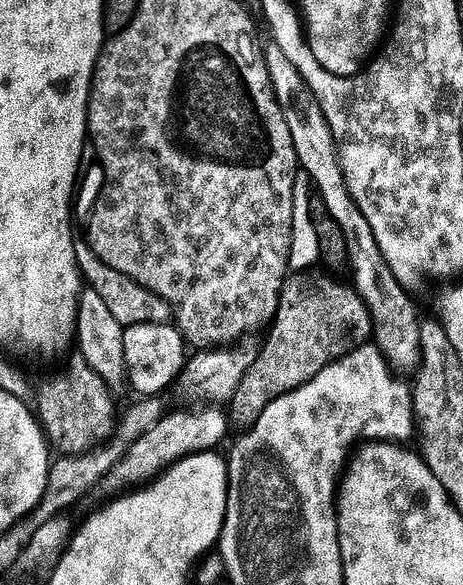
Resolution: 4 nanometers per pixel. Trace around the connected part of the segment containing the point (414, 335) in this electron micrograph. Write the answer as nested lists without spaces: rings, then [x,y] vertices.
[[[280,53],[274,54],[274,57],[266,56],[265,61],[277,98],[285,105],[286,121],[293,135],[294,148],[297,149],[300,166],[306,174],[308,172],[310,177],[317,181],[317,187],[329,215],[341,231],[353,275],[351,285],[365,301],[366,307],[370,309],[375,345],[386,357],[392,370],[399,373],[414,372],[418,370],[422,355],[420,349],[421,318],[419,319],[417,309],[406,292],[408,291],[406,286],[392,273],[384,260],[376,238],[373,237],[368,219],[363,217],[349,195],[339,166],[338,144],[334,135],[328,127],[319,104],[314,100],[305,81],[291,61],[288,61]]]

